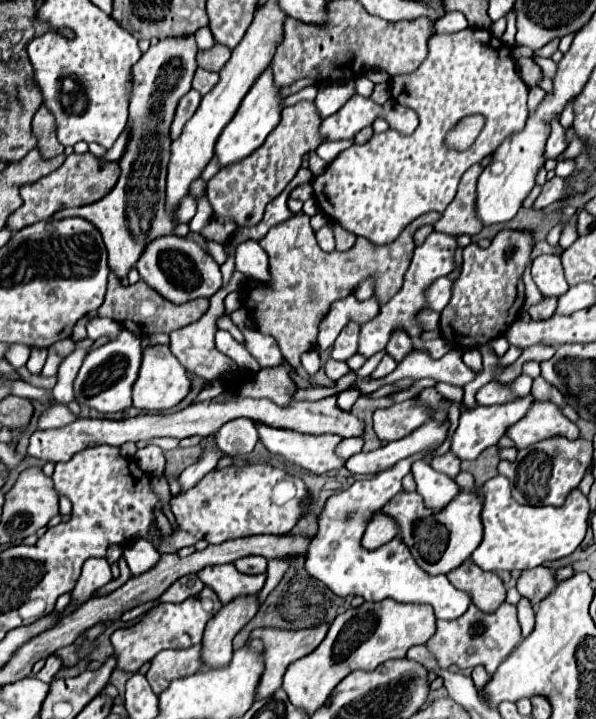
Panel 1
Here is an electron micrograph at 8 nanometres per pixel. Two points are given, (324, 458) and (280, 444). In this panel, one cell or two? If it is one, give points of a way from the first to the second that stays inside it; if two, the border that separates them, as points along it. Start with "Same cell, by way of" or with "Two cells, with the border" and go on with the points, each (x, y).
Same cell, by way of (302, 449)

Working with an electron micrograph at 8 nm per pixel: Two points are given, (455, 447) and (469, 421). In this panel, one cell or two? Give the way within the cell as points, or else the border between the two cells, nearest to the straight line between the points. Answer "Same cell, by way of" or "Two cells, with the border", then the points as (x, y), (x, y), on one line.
Same cell, by way of (465, 434)

